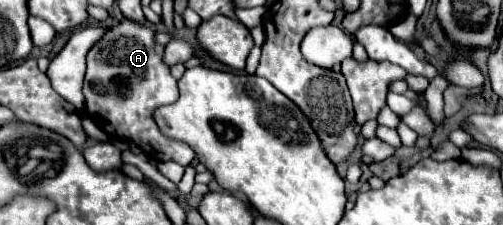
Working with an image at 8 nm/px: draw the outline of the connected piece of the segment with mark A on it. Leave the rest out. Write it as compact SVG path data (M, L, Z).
M122 20L120 24L106 26L104 30L104 36L86 56L84 98L88 116L108 136L134 142L150 160L174 160L188 166L194 158L192 148L164 136L152 118L152 110L178 100L176 80L162 60L164 48L154 42L156 30L132 20Z

